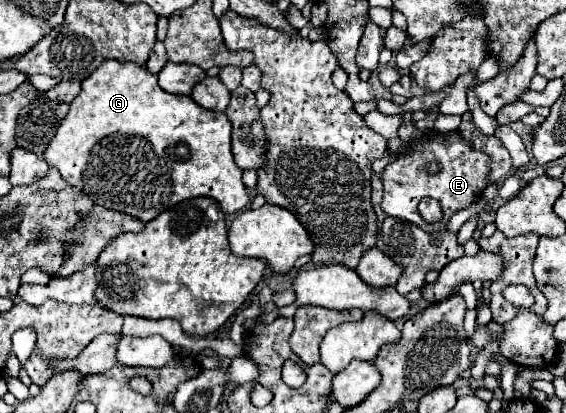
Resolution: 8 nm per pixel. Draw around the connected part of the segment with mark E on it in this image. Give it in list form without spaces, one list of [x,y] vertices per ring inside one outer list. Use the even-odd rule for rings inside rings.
[[[451,132],[451,134],[429,134],[427,140],[413,144],[411,152],[405,156],[399,156],[393,164],[389,164],[383,172],[383,202],[381,208],[387,216],[393,218],[401,218],[407,222],[417,224],[419,228],[427,230],[427,232],[439,232],[447,226],[449,218],[457,212],[463,210],[467,206],[471,206],[479,194],[485,190],[487,186],[487,174],[489,174],[489,156],[473,150],[469,144],[465,144],[465,140],[461,140],[459,132]],[[437,160],[441,162],[441,170],[437,174],[425,174],[425,164]],[[421,198],[435,198],[441,204],[443,210],[443,218],[439,222],[425,222],[417,210],[417,204],[421,202]]]

